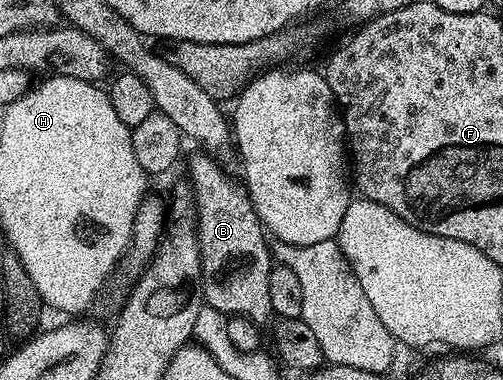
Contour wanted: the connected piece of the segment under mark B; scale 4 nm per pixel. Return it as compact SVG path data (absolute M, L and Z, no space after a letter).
M197 154L190 160L190 177L188 183L194 192L194 205L198 207L198 245L202 259L202 282L200 296L204 304L214 307L227 318L243 316L254 324L265 325L266 319L271 319L270 299L268 298L268 274L272 267L270 248L266 245L267 233L258 220L256 210L246 193L245 183L233 180L219 161L210 154Z

